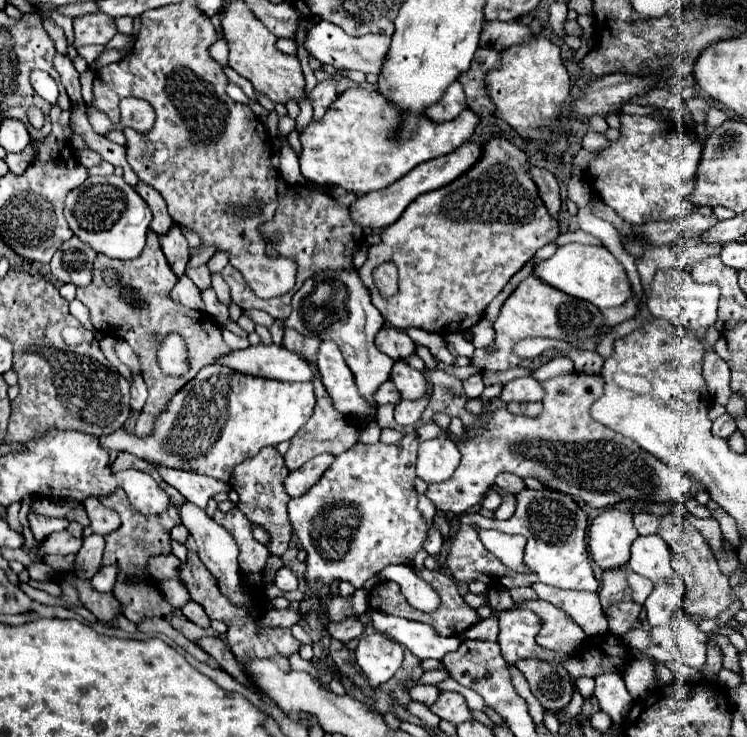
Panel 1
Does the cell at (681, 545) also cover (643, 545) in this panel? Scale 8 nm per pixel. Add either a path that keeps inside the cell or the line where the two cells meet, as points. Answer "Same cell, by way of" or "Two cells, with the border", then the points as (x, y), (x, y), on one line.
Two cells, with the border (658, 533), (670, 545), (671, 551), (673, 552), (675, 558)

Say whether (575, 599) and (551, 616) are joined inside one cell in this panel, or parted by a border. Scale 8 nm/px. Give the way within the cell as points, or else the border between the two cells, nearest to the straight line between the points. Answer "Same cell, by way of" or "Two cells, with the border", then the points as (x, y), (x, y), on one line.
Two cells, with the border (537, 599), (546, 600), (546, 602), (550, 602), (556, 608), (563, 610), (582, 628), (588, 638)

